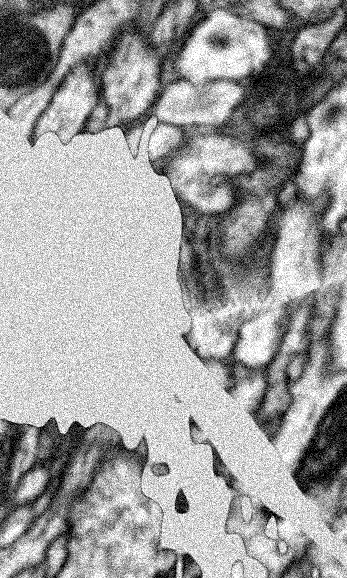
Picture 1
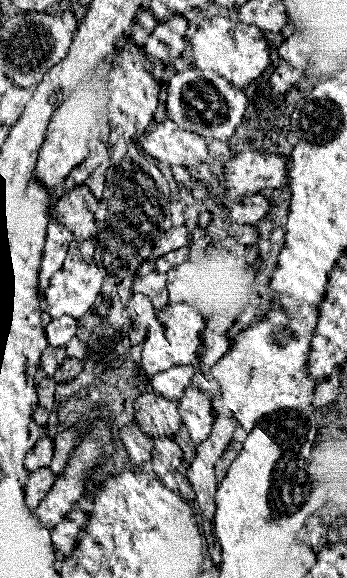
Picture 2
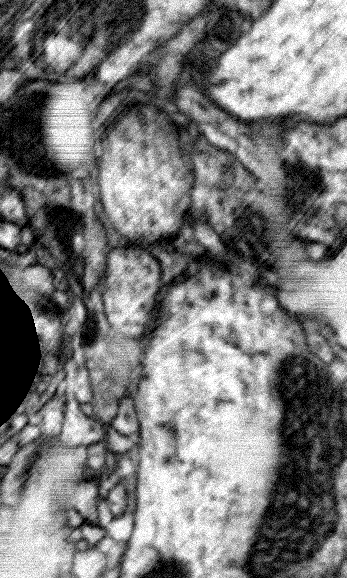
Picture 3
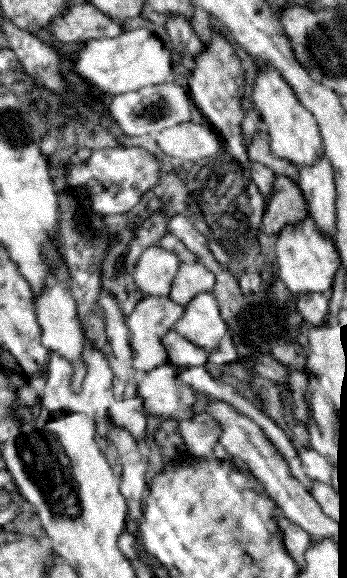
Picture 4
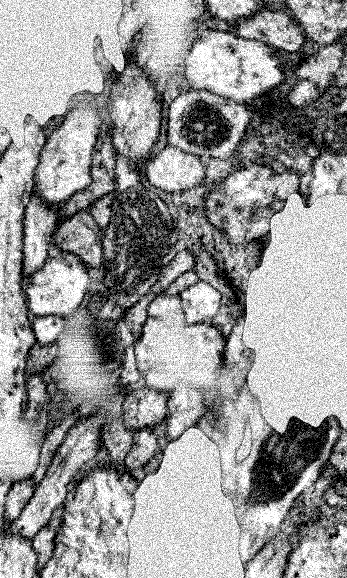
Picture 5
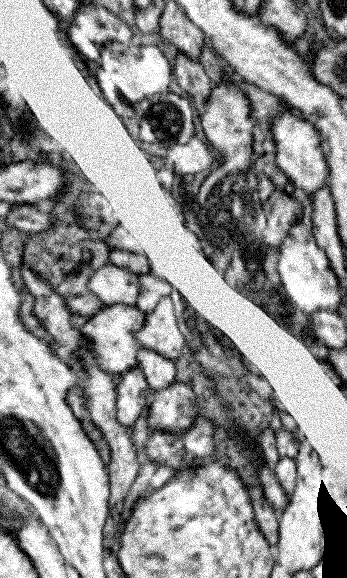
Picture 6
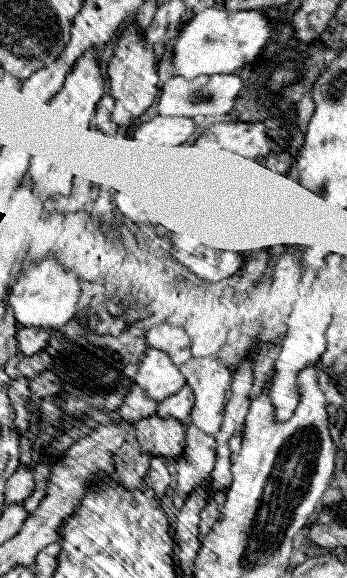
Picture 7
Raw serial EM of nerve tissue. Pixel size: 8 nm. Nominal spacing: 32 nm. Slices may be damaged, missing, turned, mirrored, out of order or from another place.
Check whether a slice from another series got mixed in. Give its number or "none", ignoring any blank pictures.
3

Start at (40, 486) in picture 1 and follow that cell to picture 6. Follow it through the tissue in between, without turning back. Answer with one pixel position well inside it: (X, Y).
(283, 442)

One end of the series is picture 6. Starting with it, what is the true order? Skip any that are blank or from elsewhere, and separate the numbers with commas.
6, 2, 5, 4, 7, 1

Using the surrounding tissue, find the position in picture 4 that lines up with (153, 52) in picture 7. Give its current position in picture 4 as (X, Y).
(193, 56)

